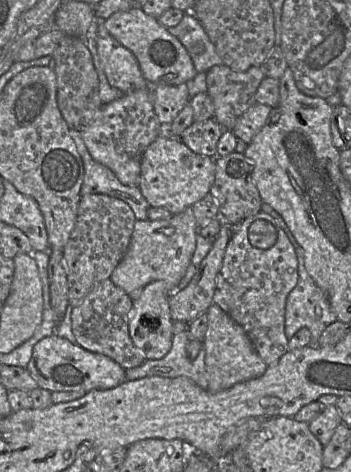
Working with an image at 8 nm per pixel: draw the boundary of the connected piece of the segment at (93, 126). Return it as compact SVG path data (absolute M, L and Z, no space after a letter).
M149 85L102 104L95 117L79 132L95 161L108 167L122 184L138 187L143 153L163 133L164 126L167 125L162 125L154 112L153 91Z

